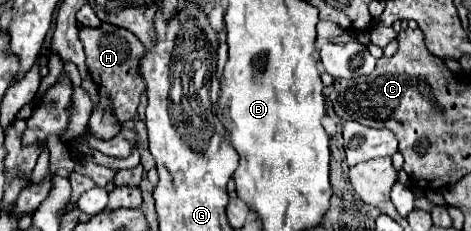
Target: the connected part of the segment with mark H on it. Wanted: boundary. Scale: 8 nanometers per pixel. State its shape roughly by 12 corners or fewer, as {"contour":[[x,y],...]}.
{"contour":[[114,24],[80,28],[86,66],[120,122],[136,116],[146,54]]}

